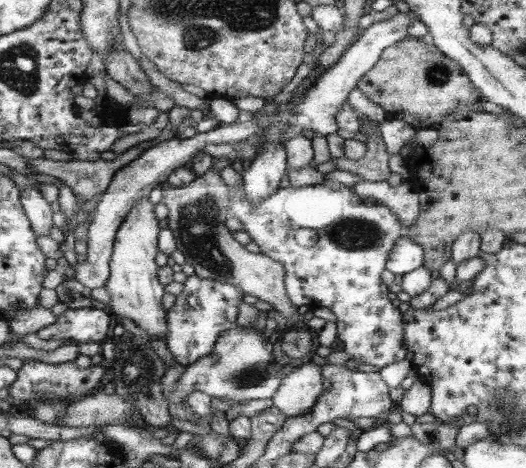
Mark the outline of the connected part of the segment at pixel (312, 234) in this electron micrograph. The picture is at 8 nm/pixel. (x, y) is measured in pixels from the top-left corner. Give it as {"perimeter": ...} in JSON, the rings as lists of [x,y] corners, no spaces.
{"perimeter":[[[325,179],[322,184],[316,186],[301,186],[293,187],[288,186],[286,188],[278,189],[274,194],[271,194],[264,200],[258,202],[250,202],[248,198],[245,198],[244,186],[238,187],[238,189],[231,189],[231,200],[229,200],[230,206],[228,207],[229,214],[235,216],[244,225],[244,231],[248,232],[252,241],[255,242],[261,250],[261,254],[272,258],[280,262],[285,269],[285,287],[287,290],[288,298],[292,301],[294,306],[300,307],[303,304],[310,307],[311,310],[316,308],[330,308],[336,315],[337,321],[337,335],[338,340],[344,343],[344,352],[349,354],[354,362],[360,362],[362,364],[372,364],[372,366],[378,366],[379,369],[388,366],[396,361],[401,361],[406,358],[407,346],[405,345],[405,338],[403,335],[403,315],[398,307],[394,307],[392,301],[388,299],[387,294],[389,288],[385,285],[382,279],[382,274],[386,271],[386,266],[389,263],[391,252],[396,246],[396,242],[406,235],[404,232],[403,224],[399,221],[399,218],[390,212],[390,209],[384,204],[380,204],[371,197],[358,198],[351,189],[351,186],[334,182],[333,180]]]}

